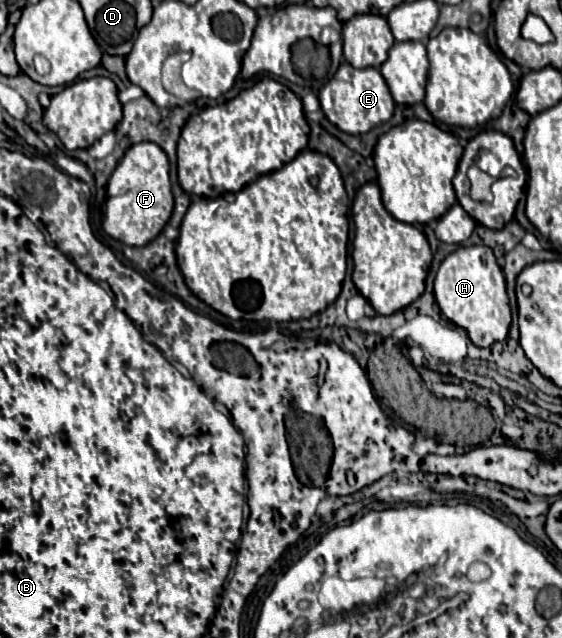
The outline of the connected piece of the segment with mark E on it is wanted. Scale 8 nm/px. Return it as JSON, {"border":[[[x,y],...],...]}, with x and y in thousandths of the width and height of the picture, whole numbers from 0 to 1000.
{"border":[[[610,97],[596,119],[571,138],[568,160],[585,191],[617,210],[649,210],[664,197],[689,191],[703,172],[699,150],[678,113],[671,107],[628,107],[617,97]]]}

